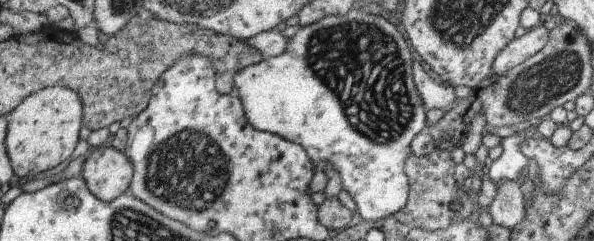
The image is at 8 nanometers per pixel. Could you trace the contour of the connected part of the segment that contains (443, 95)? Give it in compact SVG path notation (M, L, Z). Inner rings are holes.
M417 62L415 65L414 74L418 90L424 97L424 103L429 110L440 108L444 112L450 113L454 109L459 98L453 85L439 84L421 62Z

